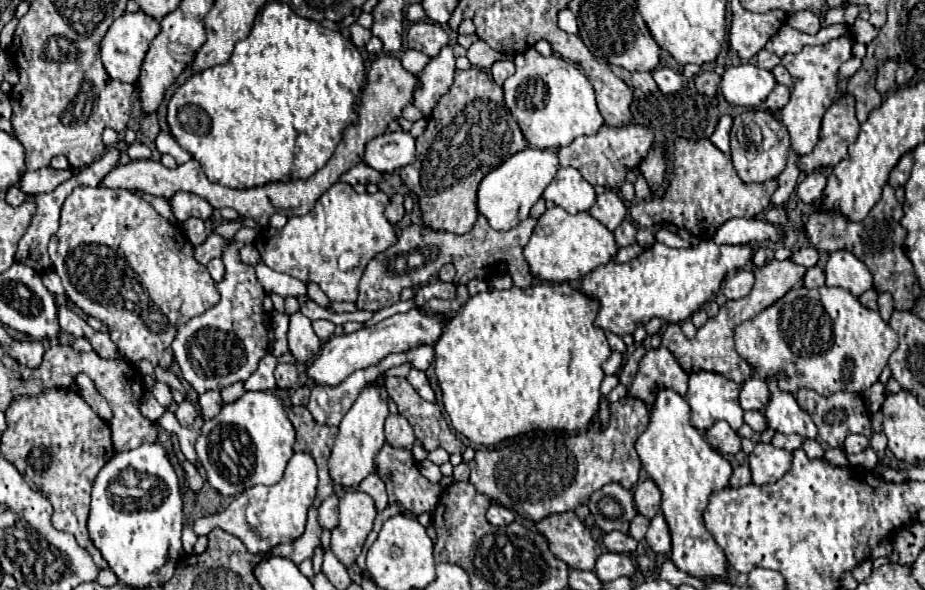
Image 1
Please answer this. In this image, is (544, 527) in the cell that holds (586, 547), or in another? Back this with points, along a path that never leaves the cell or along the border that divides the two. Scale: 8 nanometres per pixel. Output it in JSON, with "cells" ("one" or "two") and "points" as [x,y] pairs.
{"cells":"one","points":[[585,550]]}

